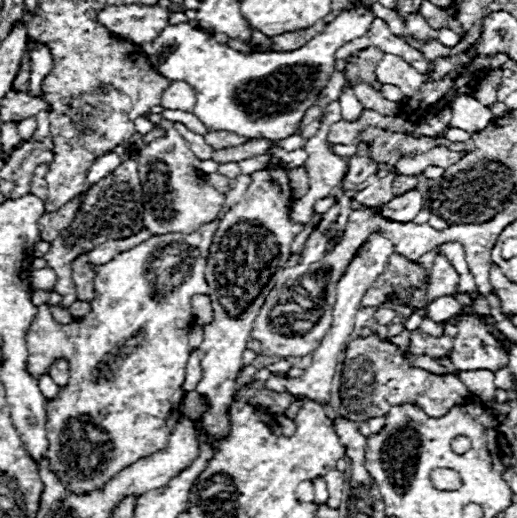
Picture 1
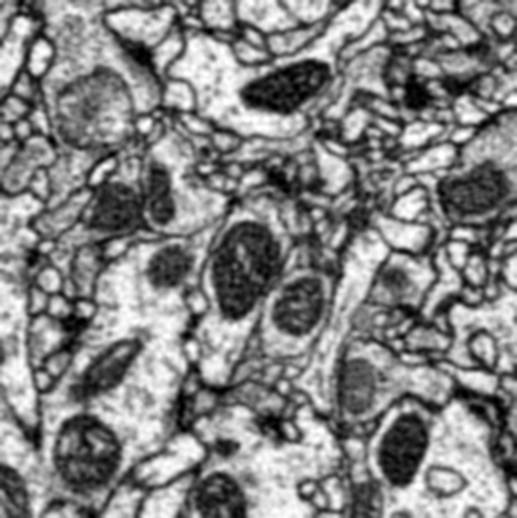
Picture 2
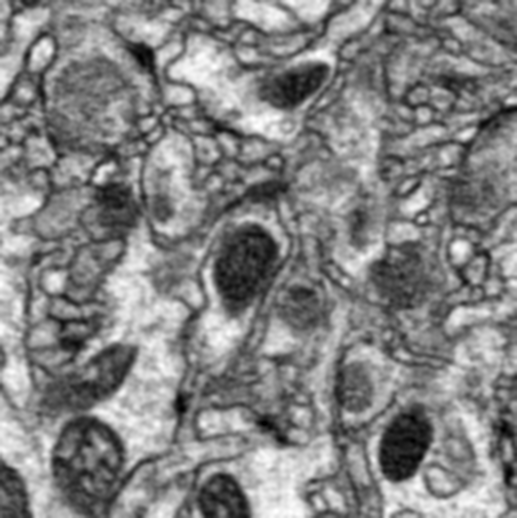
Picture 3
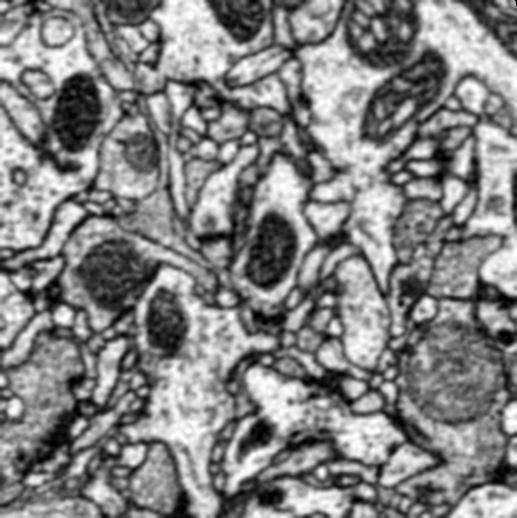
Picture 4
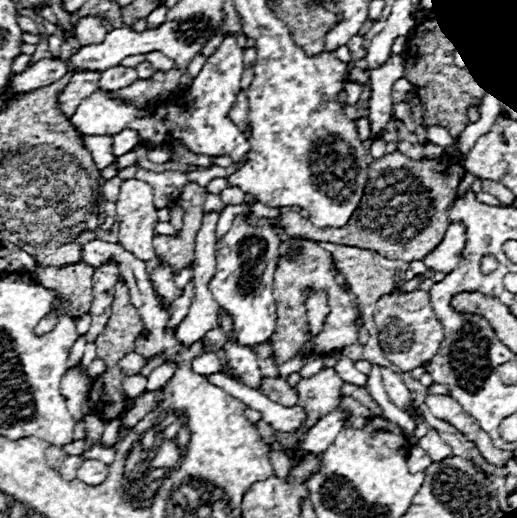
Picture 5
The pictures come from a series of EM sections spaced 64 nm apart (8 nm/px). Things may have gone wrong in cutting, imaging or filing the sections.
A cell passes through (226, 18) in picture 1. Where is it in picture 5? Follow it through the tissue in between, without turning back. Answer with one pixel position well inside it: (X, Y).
(90, 30)

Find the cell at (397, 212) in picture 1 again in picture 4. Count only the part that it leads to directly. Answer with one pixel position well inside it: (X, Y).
(108, 365)

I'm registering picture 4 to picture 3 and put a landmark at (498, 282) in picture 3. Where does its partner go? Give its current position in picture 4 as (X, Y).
(20, 288)

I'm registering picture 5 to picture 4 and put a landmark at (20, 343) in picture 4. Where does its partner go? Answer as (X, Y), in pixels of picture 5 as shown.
(469, 120)

